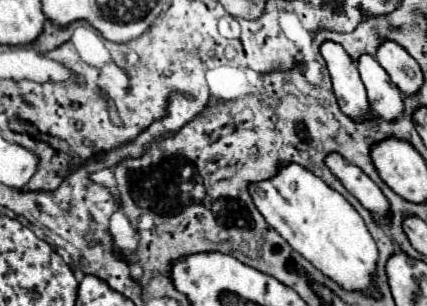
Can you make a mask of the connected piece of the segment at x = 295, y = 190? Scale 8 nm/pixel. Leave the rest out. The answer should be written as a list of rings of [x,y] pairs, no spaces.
[[[296,162],[278,164],[276,176],[252,182],[248,190],[264,220],[314,268],[346,290],[370,290],[378,250],[362,216],[340,192]]]

